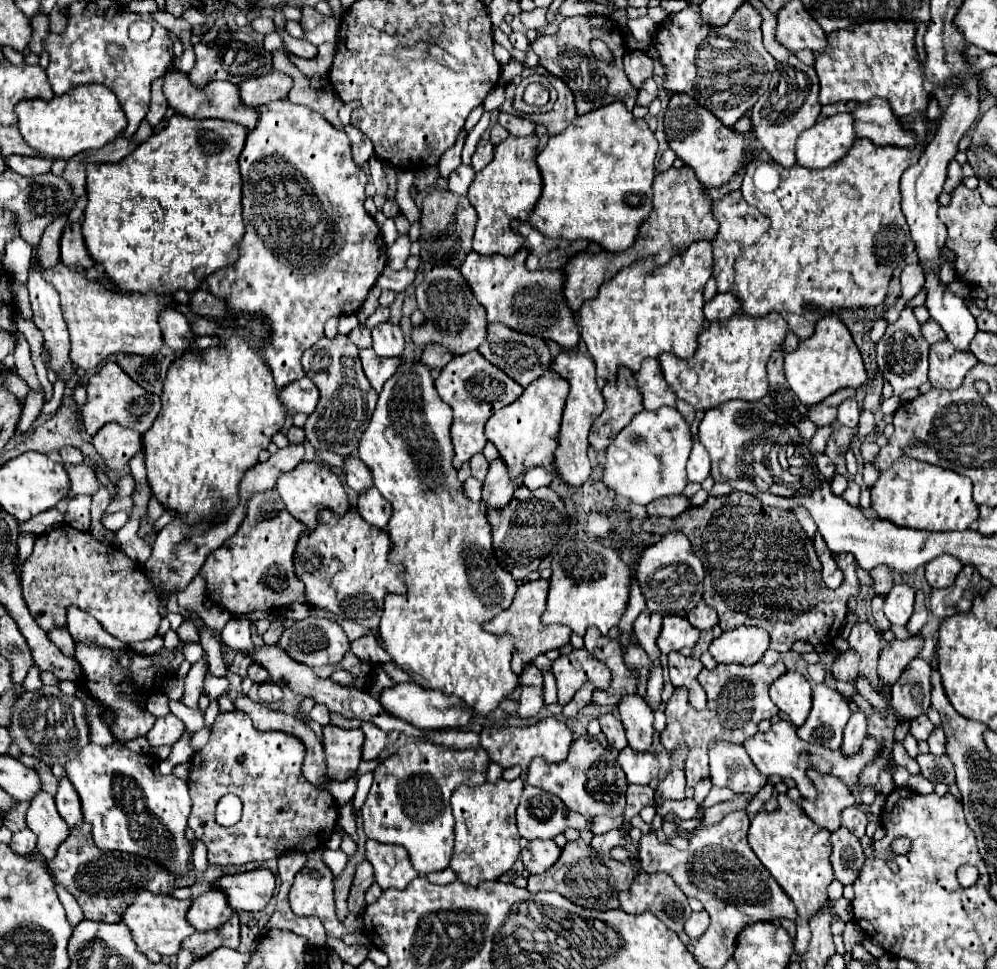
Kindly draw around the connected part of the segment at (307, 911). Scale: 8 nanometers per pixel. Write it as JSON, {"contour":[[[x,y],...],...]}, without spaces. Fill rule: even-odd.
{"contour":[[[321,847],[307,853],[306,868],[296,874],[294,884],[292,884],[292,890],[290,890],[290,894],[288,894],[288,900],[290,900],[290,906],[292,906],[294,914],[320,918],[328,936],[341,939],[346,934],[356,930],[362,930],[362,918],[360,916],[351,915],[348,916],[344,922],[338,920],[338,916],[336,916],[336,906],[334,906],[334,877],[332,872],[322,861],[323,850],[324,847]],[[318,872],[321,874],[320,879],[318,879]]]}

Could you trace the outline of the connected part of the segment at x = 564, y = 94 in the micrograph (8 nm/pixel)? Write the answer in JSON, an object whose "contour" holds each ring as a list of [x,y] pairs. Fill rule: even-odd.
{"contour":[[[548,74],[548,80],[556,88],[558,100],[556,100],[556,104],[554,104],[554,108],[550,112],[540,114],[540,118],[534,118],[534,122],[546,126],[550,136],[554,136],[554,134],[564,132],[564,128],[570,126],[570,122],[576,118],[576,108],[574,108],[574,96],[566,88],[566,84],[562,80],[558,80],[556,76],[552,76],[552,74]]]}

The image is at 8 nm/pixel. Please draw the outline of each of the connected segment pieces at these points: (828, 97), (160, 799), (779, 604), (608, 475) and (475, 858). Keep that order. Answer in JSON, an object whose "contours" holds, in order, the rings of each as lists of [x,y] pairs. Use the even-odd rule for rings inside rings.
{"contours":[[[[876,20],[876,22],[866,22],[858,26],[850,26],[844,30],[836,30],[828,34],[828,48],[826,52],[816,54],[816,74],[820,78],[820,104],[834,104],[840,100],[854,100],[854,102],[868,102],[870,98],[884,98],[890,102],[892,112],[902,118],[914,112],[924,112],[930,94],[924,90],[924,80],[922,80],[922,68],[918,62],[918,52],[914,46],[914,34],[916,34],[916,24],[914,22],[904,22],[904,20]]],[[[86,744],[76,758],[66,762],[66,776],[82,800],[84,820],[94,826],[92,836],[98,848],[134,852],[138,856],[144,856],[148,860],[166,866],[176,876],[188,872],[186,864],[190,860],[192,848],[190,842],[184,838],[186,820],[190,816],[190,796],[188,796],[186,780],[180,780],[176,776],[162,776],[158,770],[158,760],[154,756],[134,754],[126,746],[118,746],[118,744],[112,746]]],[[[732,490],[726,496],[708,498],[702,506],[692,506],[678,518],[646,518],[642,522],[642,532],[652,536],[664,536],[670,530],[678,530],[688,536],[696,556],[704,564],[704,602],[716,608],[720,618],[720,628],[732,630],[736,626],[758,626],[768,630],[772,642],[792,644],[794,640],[806,640],[810,644],[830,644],[836,636],[840,636],[842,626],[846,622],[846,604],[850,596],[858,596],[860,582],[856,576],[858,562],[852,554],[842,552],[834,554],[838,568],[844,572],[844,582],[840,588],[830,590],[824,586],[820,572],[822,564],[814,552],[810,536],[798,524],[796,516],[790,510],[782,508],[766,508],[758,498],[746,492]]],[[[670,406],[658,410],[642,410],[612,440],[606,450],[604,484],[634,504],[650,504],[662,496],[680,494],[686,484],[686,462],[692,450],[692,432],[686,418]]],[[[520,778],[508,782],[484,782],[480,786],[460,784],[452,794],[452,814],[456,818],[456,846],[450,860],[460,882],[478,886],[486,880],[498,880],[512,868],[520,854],[520,836],[516,832],[516,808],[524,782]]]]}

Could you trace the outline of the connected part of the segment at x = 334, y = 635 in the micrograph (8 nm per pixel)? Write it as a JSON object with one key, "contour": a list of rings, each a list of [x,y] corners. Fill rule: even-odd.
{"contour":[[[304,618],[294,622],[280,638],[290,658],[306,666],[336,664],[350,650],[344,630],[326,618]]]}

